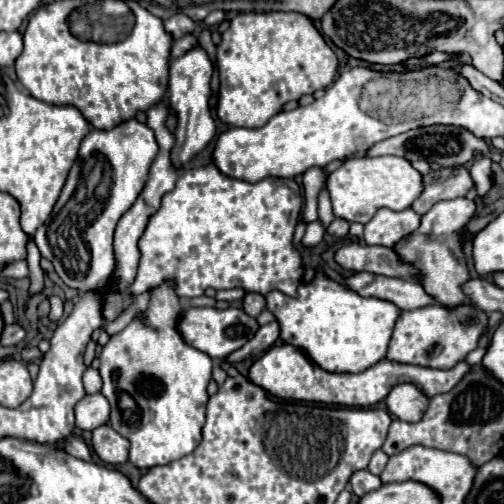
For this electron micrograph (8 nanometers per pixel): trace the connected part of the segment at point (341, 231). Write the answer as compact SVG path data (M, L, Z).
M336 218L330 226L328 226L328 234L330 236L334 236L334 238L344 238L346 234L348 234L348 228L350 228L350 224L346 222L346 220L342 220L342 218Z

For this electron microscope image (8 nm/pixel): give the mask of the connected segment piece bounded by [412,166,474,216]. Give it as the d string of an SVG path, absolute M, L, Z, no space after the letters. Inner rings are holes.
M464 166L434 170L432 174L424 176L424 192L412 204L412 210L416 214L424 216L436 202L466 196L466 192L472 188L472 184L474 184L472 176Z

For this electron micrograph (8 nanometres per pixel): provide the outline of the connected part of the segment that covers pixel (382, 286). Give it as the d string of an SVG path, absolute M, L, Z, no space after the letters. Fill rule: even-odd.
M370 272L354 274L346 280L346 284L358 292L360 296L374 296L382 300L394 302L400 310L416 310L434 304L432 296L428 296L420 282L410 282L402 278L388 278Z

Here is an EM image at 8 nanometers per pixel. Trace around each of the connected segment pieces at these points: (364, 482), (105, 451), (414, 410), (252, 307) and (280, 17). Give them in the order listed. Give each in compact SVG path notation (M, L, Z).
M360 470L350 478L350 488L352 488L352 492L356 496L364 496L364 494L368 494L372 490L378 490L380 486L382 486L380 476L374 476L368 470Z
M104 424L92 430L92 450L100 456L100 460L108 464L122 464L128 460L130 442L112 426Z
M398 384L388 394L386 406L398 420L418 422L428 410L428 398L414 384Z
M246 294L244 312L248 312L248 316L256 318L264 308L266 308L266 300L262 294Z
M244 12L230 20L230 28L216 46L220 76L218 118L230 126L260 128L280 108L304 94L324 90L334 82L338 58L300 12Z

